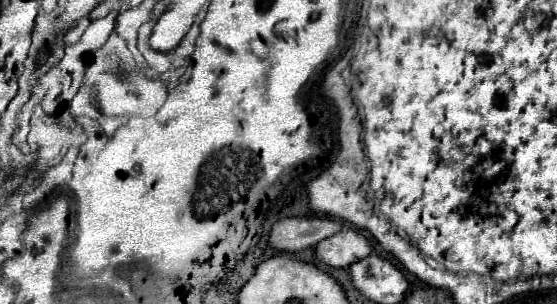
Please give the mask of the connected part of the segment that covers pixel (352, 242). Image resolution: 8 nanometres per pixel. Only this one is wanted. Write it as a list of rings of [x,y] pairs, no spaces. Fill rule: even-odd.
[[[342,230],[326,240],[322,240],[316,246],[316,256],[320,262],[334,266],[334,268],[346,268],[356,264],[358,260],[372,254],[372,242],[358,234],[356,230]]]

